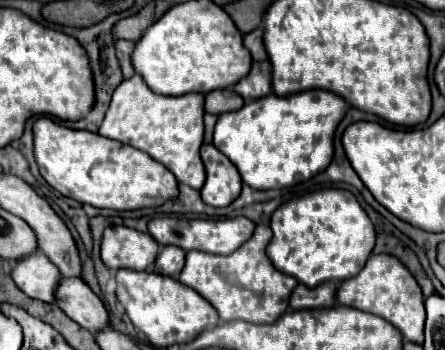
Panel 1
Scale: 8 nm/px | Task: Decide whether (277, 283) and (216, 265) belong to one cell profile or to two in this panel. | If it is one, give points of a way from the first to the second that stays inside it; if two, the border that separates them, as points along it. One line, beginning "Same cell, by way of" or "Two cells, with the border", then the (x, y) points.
Same cell, by way of (270, 281), (263, 259)

